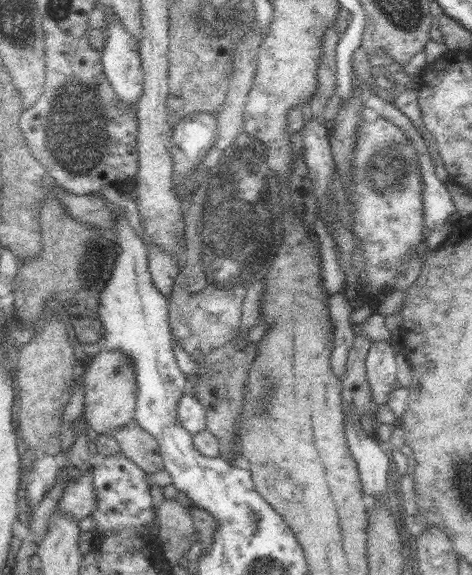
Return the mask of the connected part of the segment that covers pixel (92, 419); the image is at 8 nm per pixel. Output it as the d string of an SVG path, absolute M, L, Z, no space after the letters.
M101 349L86 368L84 391L82 417L99 435L109 434L110 430L130 424L135 418L137 402L137 379L130 356L122 350Z

